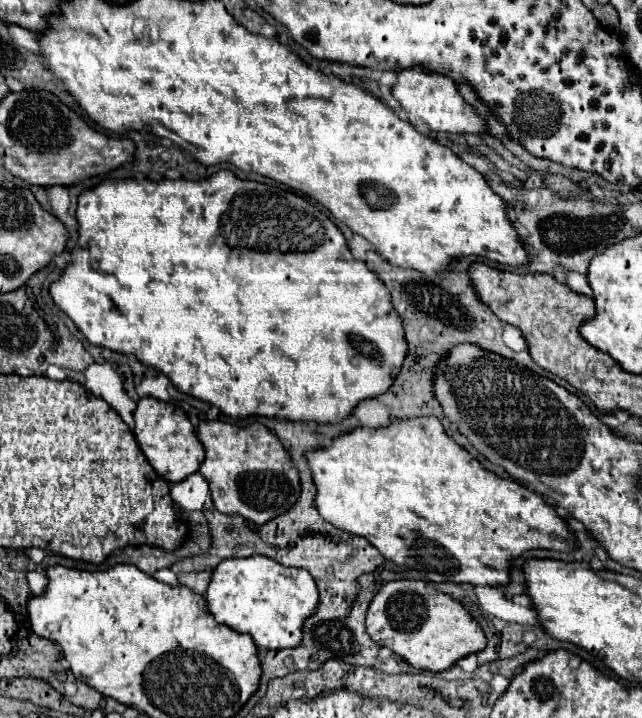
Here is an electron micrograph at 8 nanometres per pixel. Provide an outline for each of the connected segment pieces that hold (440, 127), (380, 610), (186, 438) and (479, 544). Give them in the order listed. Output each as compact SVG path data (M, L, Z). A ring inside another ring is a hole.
M420 66L412 68L396 68L394 70L396 82L392 86L392 96L402 104L402 108L408 112L408 122L416 124L422 120L432 132L452 132L452 134L484 134L484 122L464 104L462 96L458 94L456 86L448 76L428 72Z
M394 580L384 584L368 606L366 628L378 646L386 646L410 666L434 674L448 670L456 660L472 652L480 652L486 644L482 628L462 604L424 580Z
M146 396L140 398L134 410L134 422L134 436L138 440L138 446L160 478L166 482L180 482L198 470L200 462L204 460L204 448L194 432L194 426L180 408L176 408L172 402L162 402Z
M408 418L408 420L392 420L390 426L382 426L382 428L354 428L338 438L332 440L332 444L328 448L318 448L306 454L310 472L312 472L312 480L316 486L316 510L320 512L320 516L326 522L332 522L336 528L362 536L366 538L386 560L398 564L398 566L408 566L416 572L420 572L420 576L424 580L430 582L458 582L458 584L474 584L474 586L500 586L508 582L508 564L510 560L514 560L516 556L520 556L524 550L530 548L546 548L546 550L558 550L558 552L570 552L576 548L574 536L568 532L564 520L554 512L554 508L550 504L546 504L542 500L542 496L530 492L528 488L520 486L518 482L510 480L510 478L500 478L492 472L488 472L480 462L476 462L466 450L462 450L454 440L450 440L446 436L446 432L442 430L442 424L436 418Z

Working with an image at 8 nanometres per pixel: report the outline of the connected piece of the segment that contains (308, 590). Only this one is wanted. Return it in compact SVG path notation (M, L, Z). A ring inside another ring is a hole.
M268 556L224 558L212 572L206 590L208 610L218 624L250 634L258 648L282 650L300 644L300 624L318 604L314 578L302 568L288 568Z

